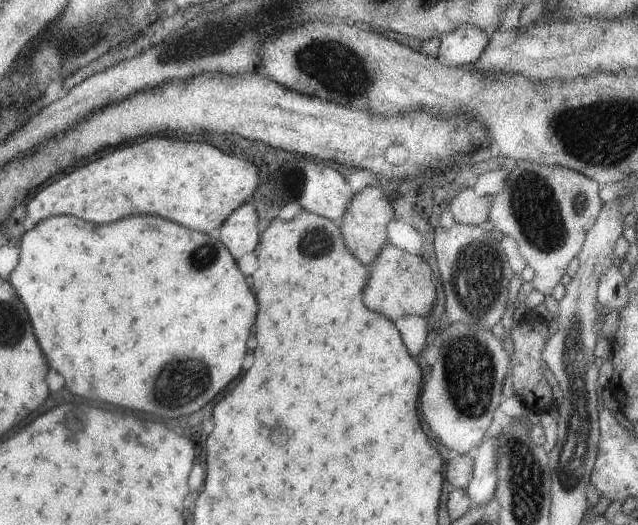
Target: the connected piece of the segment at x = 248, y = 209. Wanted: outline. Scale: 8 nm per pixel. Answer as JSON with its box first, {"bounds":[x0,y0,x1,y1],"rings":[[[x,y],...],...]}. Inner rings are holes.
{"bounds":[215,203,261,261],"rings":[[[243,203],[227,217],[215,235],[236,261],[250,252],[257,251],[261,237],[255,205]]]}

